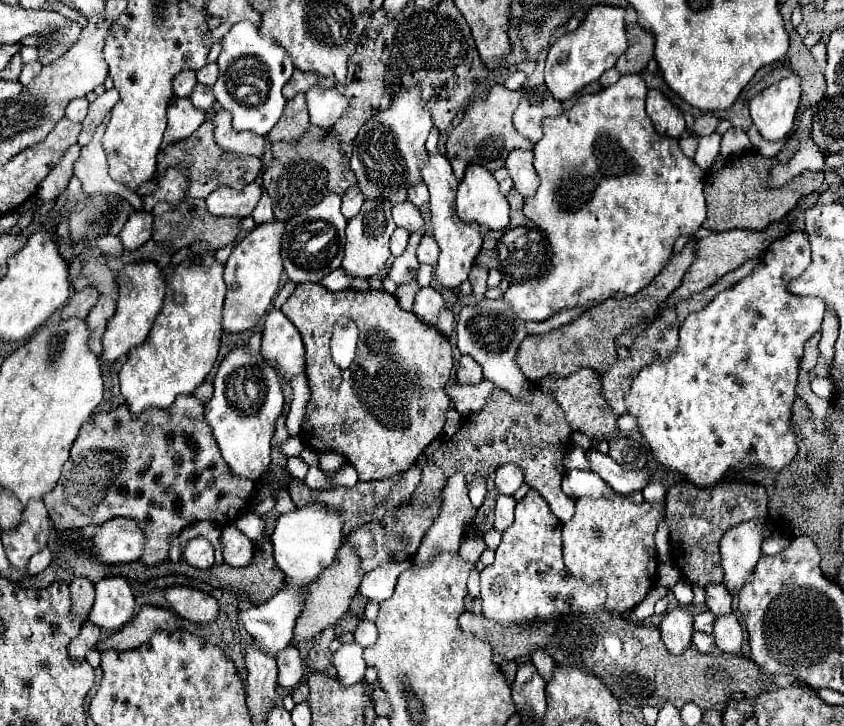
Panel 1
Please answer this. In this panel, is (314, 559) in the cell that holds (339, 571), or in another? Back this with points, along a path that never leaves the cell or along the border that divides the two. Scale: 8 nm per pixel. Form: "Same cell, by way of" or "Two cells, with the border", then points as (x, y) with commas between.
Two cells, with the border (301, 614), (308, 584), (316, 582), (317, 577), (327, 567), (331, 566), (331, 563), (333, 563), (340, 551), (341, 545), (344, 545), (345, 541)

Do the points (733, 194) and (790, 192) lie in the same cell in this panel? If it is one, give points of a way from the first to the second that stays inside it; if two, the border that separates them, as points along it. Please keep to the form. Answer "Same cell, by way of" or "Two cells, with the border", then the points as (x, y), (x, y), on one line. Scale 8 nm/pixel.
Same cell, by way of (739, 203)

